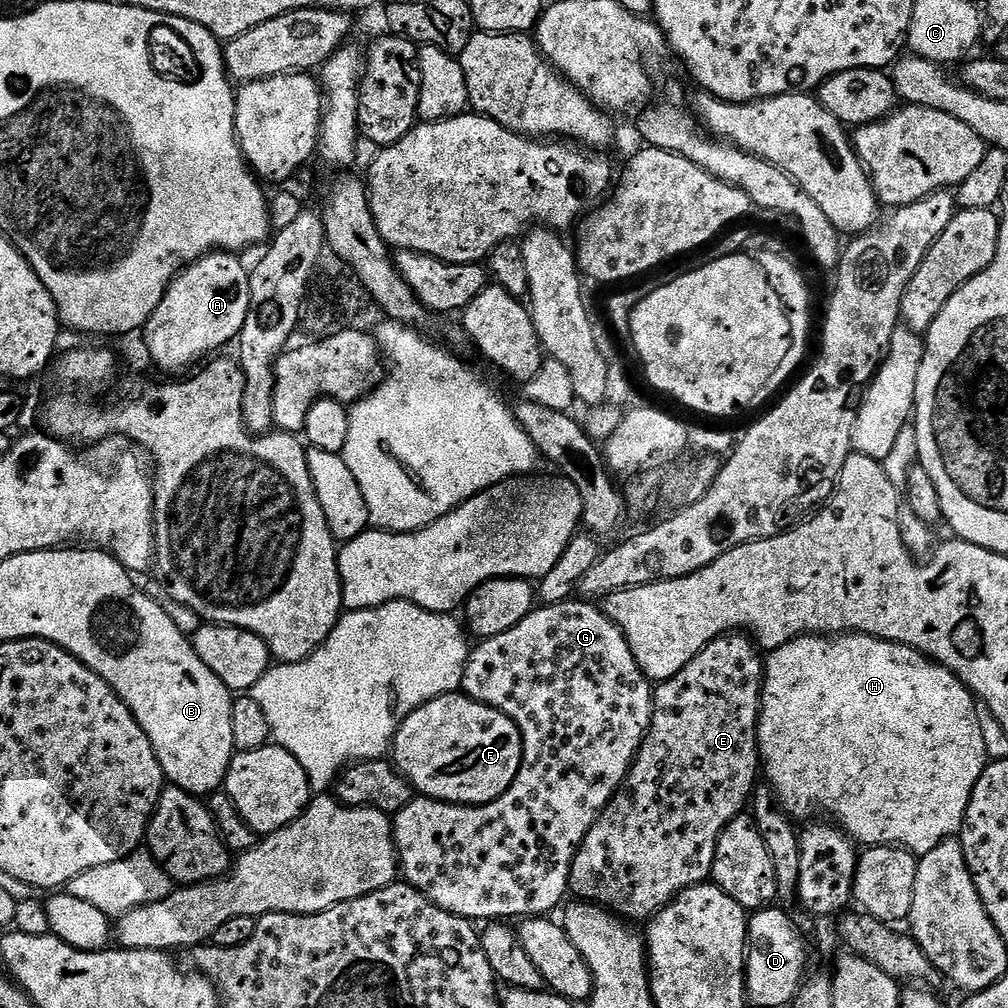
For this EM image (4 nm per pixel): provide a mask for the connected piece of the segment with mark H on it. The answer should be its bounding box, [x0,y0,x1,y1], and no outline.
[756,634,990,858]

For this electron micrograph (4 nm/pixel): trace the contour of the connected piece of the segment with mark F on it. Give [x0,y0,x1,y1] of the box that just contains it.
[390,691,523,806]

